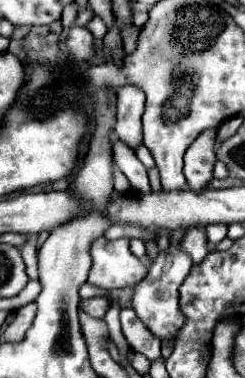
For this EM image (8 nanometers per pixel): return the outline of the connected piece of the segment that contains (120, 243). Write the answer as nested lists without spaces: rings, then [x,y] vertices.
[[[97,238],[91,244],[91,258],[93,266],[89,270],[89,282],[107,290],[135,286],[147,274],[147,266],[131,254],[127,238]]]

